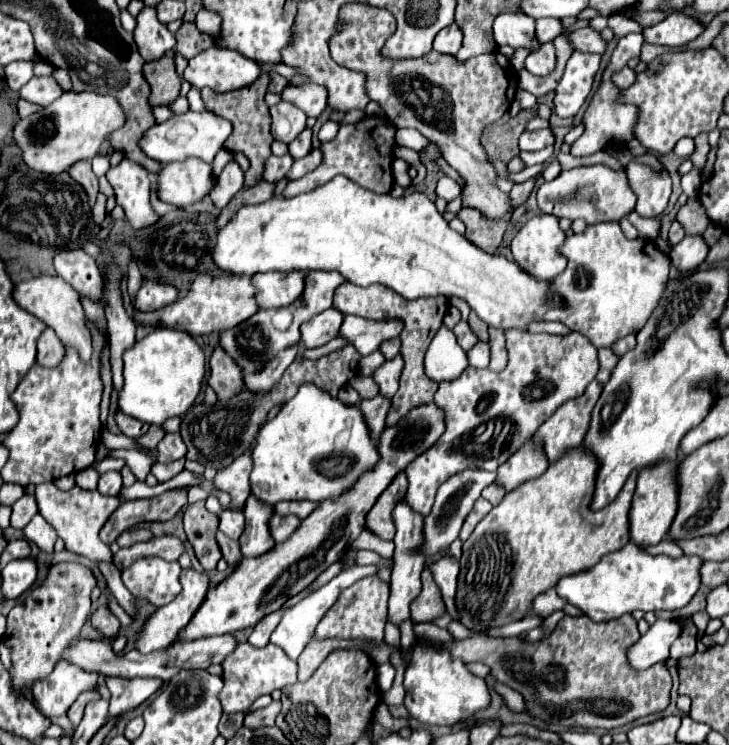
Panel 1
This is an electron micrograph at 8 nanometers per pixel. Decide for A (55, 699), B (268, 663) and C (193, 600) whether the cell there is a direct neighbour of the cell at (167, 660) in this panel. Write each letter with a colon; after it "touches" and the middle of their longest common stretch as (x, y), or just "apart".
A: touches (79, 666)
B: touches (230, 652)
C: touches (155, 650)

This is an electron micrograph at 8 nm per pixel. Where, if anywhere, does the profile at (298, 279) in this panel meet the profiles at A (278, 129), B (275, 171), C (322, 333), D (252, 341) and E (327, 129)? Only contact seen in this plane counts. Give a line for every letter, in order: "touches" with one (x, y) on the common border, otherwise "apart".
A: apart
B: apart
C: apart
D: touches (292, 302)
E: apart

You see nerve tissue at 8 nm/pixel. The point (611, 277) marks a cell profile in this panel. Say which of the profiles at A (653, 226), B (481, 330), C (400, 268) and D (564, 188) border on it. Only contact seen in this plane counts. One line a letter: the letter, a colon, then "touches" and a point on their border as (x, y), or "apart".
A: touches (646, 239)
B: apart
C: touches (549, 300)
D: touches (603, 221)

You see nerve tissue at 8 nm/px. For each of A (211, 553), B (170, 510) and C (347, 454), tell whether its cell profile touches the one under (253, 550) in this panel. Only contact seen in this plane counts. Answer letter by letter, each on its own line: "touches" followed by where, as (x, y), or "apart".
A: apart
B: apart
C: touches (259, 501)

